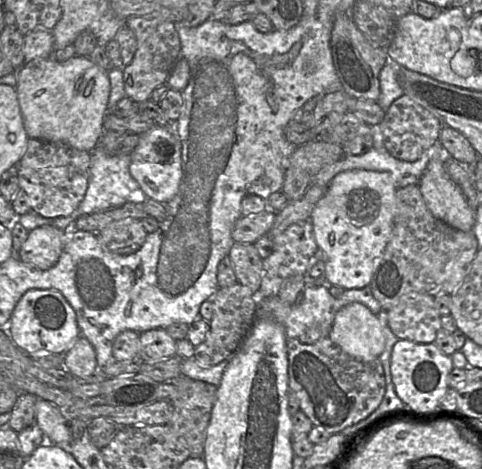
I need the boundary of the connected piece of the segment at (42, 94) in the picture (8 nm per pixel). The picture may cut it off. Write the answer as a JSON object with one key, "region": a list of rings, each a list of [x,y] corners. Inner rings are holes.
{"region":[[[77,55],[65,62],[46,58],[24,64],[16,71],[16,92],[28,137],[93,151],[104,131],[110,95],[108,72],[88,57]]]}

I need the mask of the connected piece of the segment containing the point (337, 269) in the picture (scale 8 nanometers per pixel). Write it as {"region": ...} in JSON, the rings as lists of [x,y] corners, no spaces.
{"region":[[[355,169],[342,171],[331,180],[310,218],[318,249],[324,254],[328,285],[345,290],[370,286],[392,234],[396,191],[388,172]]]}

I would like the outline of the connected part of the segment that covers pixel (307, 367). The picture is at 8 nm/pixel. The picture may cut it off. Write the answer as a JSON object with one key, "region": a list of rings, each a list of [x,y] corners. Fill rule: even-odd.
{"region":[[[329,337],[313,344],[304,344],[293,338],[287,340],[288,384],[295,392],[299,408],[311,420],[313,426],[323,428],[329,434],[341,432],[368,417],[381,403],[385,393],[384,369],[380,360],[362,361],[346,354]]]}

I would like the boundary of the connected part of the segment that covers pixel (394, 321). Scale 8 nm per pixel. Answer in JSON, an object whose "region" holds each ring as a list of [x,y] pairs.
{"region":[[[411,292],[388,310],[388,323],[398,339],[416,343],[433,343],[441,328],[441,314],[434,297]]]}

